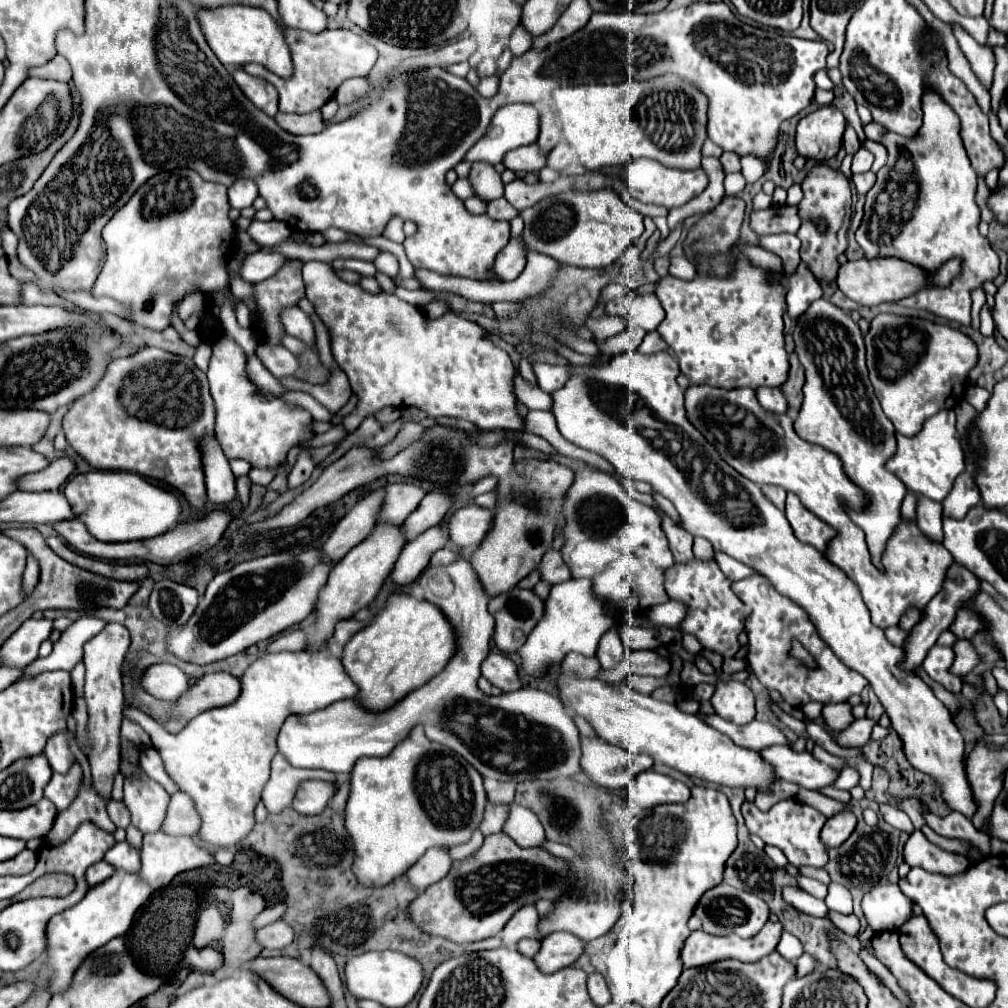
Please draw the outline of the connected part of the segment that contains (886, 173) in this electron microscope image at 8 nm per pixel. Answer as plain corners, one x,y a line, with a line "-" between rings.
927,89
923,95
923,125
915,137
903,137
897,133
891,133
879,123
869,123
865,125
865,135
867,139
873,139
889,151
889,161
883,169
877,171
877,181
867,193
867,203
865,203
865,217
861,227
857,229
855,237
857,243
863,247
865,257
899,257
911,263
917,263
929,271
937,269
941,263
945,263
951,257
961,257
963,259
963,271
961,275
945,289
929,287
917,291
913,297
907,297
899,301
901,305
907,307
919,307
919,309
929,309
935,315
947,317
951,321
969,325
971,317
971,289
981,287
983,281
993,281
999,275
999,257
991,249
991,243
979,235
977,225
981,221
981,209
975,203
975,191
977,191
977,173
971,169
971,161
965,155
967,151
963,149
963,141
959,135
959,115
935,93
935,89

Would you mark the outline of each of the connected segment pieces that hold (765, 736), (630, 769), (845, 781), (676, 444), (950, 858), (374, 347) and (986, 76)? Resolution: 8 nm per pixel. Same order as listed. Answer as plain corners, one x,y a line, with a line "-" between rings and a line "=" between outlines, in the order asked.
711,715
711,717
703,717
701,719
705,723
709,723
711,727
715,727
717,731
729,735
737,745
741,747
749,747
749,749
767,749
771,745
791,745
787,735
771,723
763,723
763,721
751,721
751,725
731,725
731,721
719,717
719,715
=
581,735
581,769
597,785
605,789
625,789
635,775
653,765
651,757
631,755
625,749
613,747
601,737
=
845,765
841,771
841,779
835,781
833,787
837,789
853,789
855,785
859,785
859,771
851,765
=
621,353
615,355
605,367
579,367
561,389
551,393
551,413
555,415
557,427
567,441
601,455
619,471
621,477
649,483
653,491
661,493
675,505
683,529
687,529
691,535
709,539
715,549
725,551
727,555
765,575
779,593
783,593
785,597
795,601
795,605
805,609
819,637
823,637
823,641
833,649
833,653
849,669
859,671
871,683
875,695
879,697
881,705
885,707
885,713
891,719
891,727
897,731
903,743
907,761
915,769
927,773
937,783
937,787
941,789
941,797
953,811
959,811
967,819
973,819
977,805
971,793
971,785
967,781
965,745
947,707
933,695
931,687
923,683
919,675
905,673
899,669
899,663
903,659
901,647
889,643
885,633
871,623
869,611
861,601
855,583
849,581
835,565
825,561
825,557
815,547
799,541
795,533
791,533
791,525
785,513
763,497
759,485
747,481
741,473
731,469
731,465
727,465
719,457
717,449
703,437
703,433
691,427
691,421
687,421
687,411
683,409
683,389
675,381
679,373
679,365
671,353
=
915,829
909,835
905,843
903,861
905,861
905,855
907,855
909,867
923,867
927,871
941,873
941,875
955,875
969,867
969,861
963,855
943,851
941,847
927,841
927,837
919,829
=
307,261
303,265
303,281
305,281
305,291
307,291
307,299
313,303
315,307
315,313
321,317
321,321
329,327
329,333
331,333
331,351
333,351
333,357
337,361
337,365
347,373
349,377
349,383
351,383
351,389
353,393
359,397
359,403
355,407
355,411
351,415
347,415
343,419
343,425
349,433
353,433
361,421
367,417
367,415
373,415
375,411
383,409
383,407
397,407
397,409
403,409
403,407
409,407
409,405
417,405
421,409
425,409
429,413
429,417
453,417
453,419
465,419
465,421
471,421
475,423
477,427
485,429
485,431
493,431
493,429
515,429
515,431
523,431
523,417
517,413
517,399
513,395
513,377
515,377
515,367
509,359
509,355
505,351
501,351
499,347
495,347
491,341
485,339
485,331
477,325
477,323
471,323
455,313
445,313
441,315
439,319
427,319
423,315
421,309
409,305
407,301
399,299
397,295
387,295
387,293
379,293
379,295
373,295
373,293
367,293
365,289
361,289
359,285
349,285
345,283
343,279
337,277
337,273
333,271
333,267
329,263
323,263
323,261
=
951,23
951,29
953,29
955,39
959,41
959,47
961,47
963,55
971,63
973,73
977,75
977,79
981,81
981,85
987,91
991,91
991,85
993,85
993,69
995,69
993,51
989,47
981,47
959,23

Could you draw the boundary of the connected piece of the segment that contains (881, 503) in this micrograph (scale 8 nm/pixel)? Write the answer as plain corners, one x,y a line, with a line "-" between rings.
819,299
809,305
799,321
795,321
791,335
795,341
795,353
805,367
807,377
803,385
803,403
795,419
795,431
803,439
837,453
851,481
869,493
869,507
863,513
853,511
851,519
865,531
869,551
879,567
881,551
901,519
899,507
907,495
907,487
899,477
885,469
887,457
895,453
895,427
881,411
879,399
869,381
861,329
845,309
827,299

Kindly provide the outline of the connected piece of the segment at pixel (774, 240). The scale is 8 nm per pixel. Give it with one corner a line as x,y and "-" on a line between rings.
781,233
781,235
767,235
761,239
761,245
773,253
777,253
783,263
785,263
785,271
787,275
791,275
795,271
795,267
799,265
801,257
799,257
799,247
801,247
801,241
797,239
797,235
787,235
787,233

